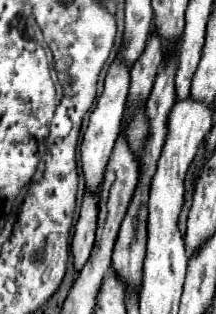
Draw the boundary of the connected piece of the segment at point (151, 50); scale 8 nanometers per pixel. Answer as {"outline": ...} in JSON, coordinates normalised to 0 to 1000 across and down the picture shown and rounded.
{"outline":[[[704,92],[685,124],[676,124],[676,162],[639,182],[639,201],[620,201],[620,213],[602,226],[611,264],[602,264],[583,347],[685,315],[685,303],[704,290],[704,271],[713,271],[713,245],[731,232],[731,213],[741,213],[750,188],[759,188],[759,175],[750,175],[750,124],[731,124],[713,111],[713,92]]]}

